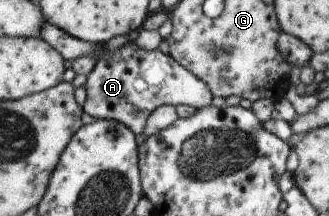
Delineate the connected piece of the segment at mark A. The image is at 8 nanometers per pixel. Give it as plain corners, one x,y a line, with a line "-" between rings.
129,41
119,49
105,52
86,75
86,98
82,111
97,120
113,120
125,125
133,135
139,135
151,111
159,105
186,105
204,108
210,105
212,93
204,81
180,66
171,56
159,50
139,49

